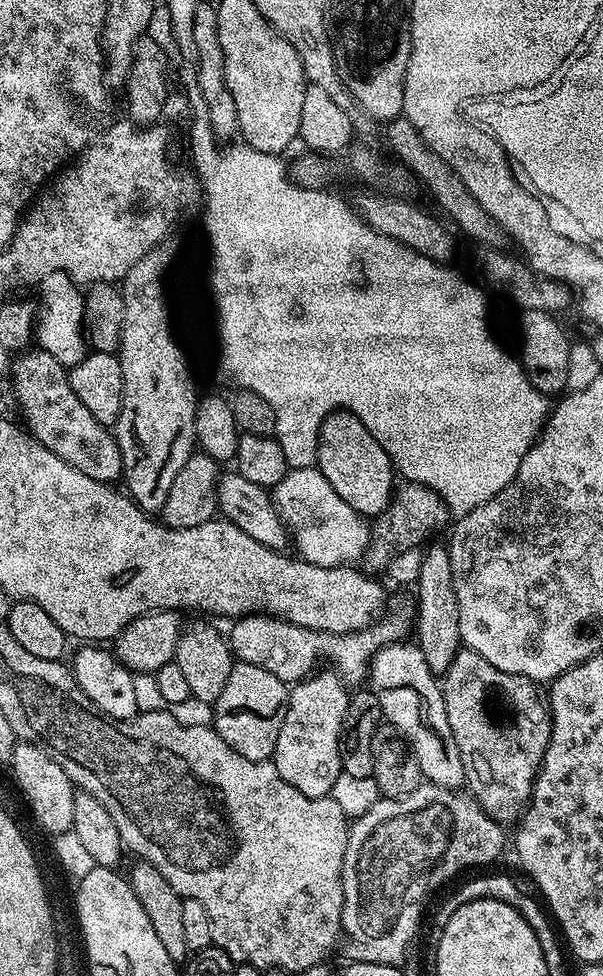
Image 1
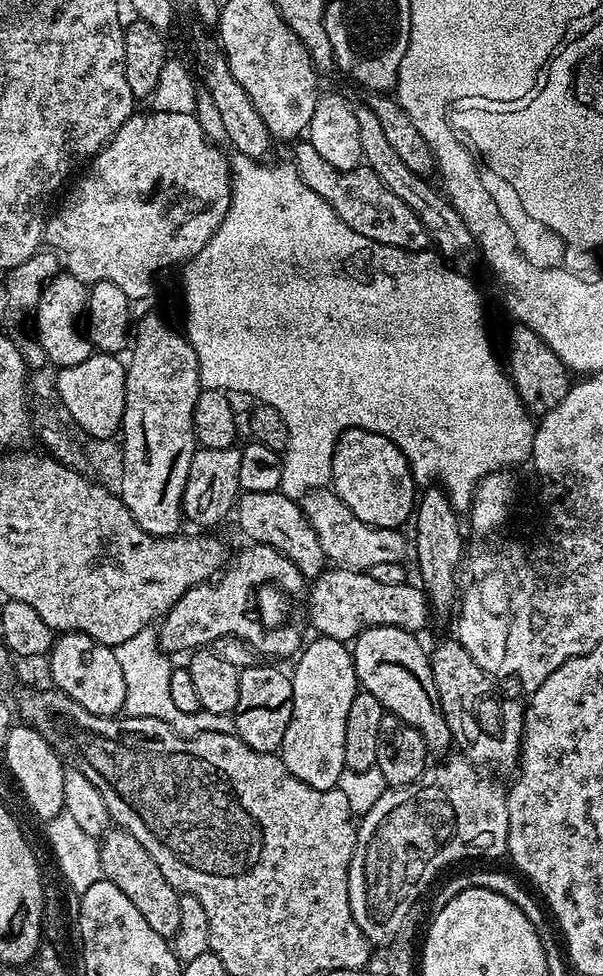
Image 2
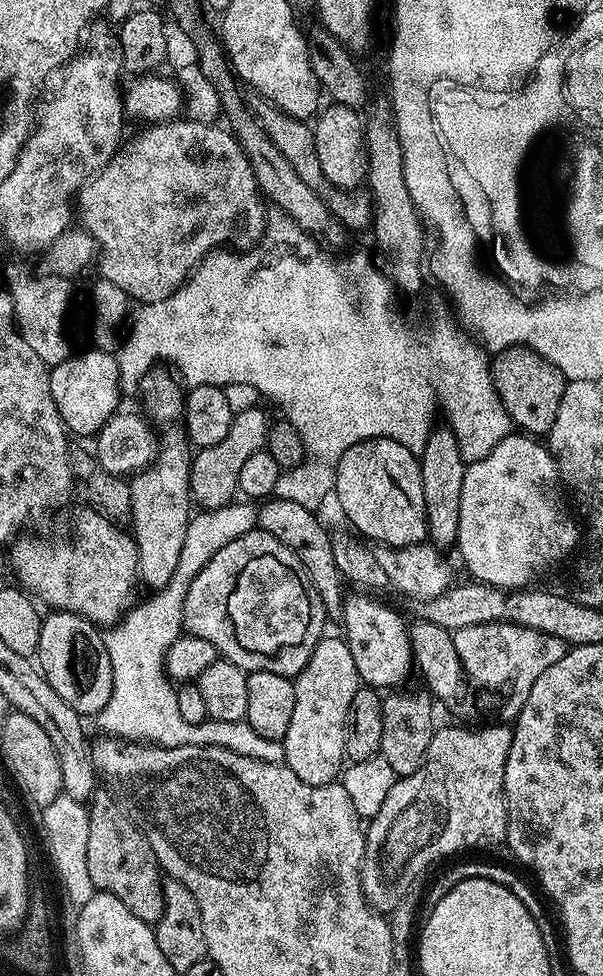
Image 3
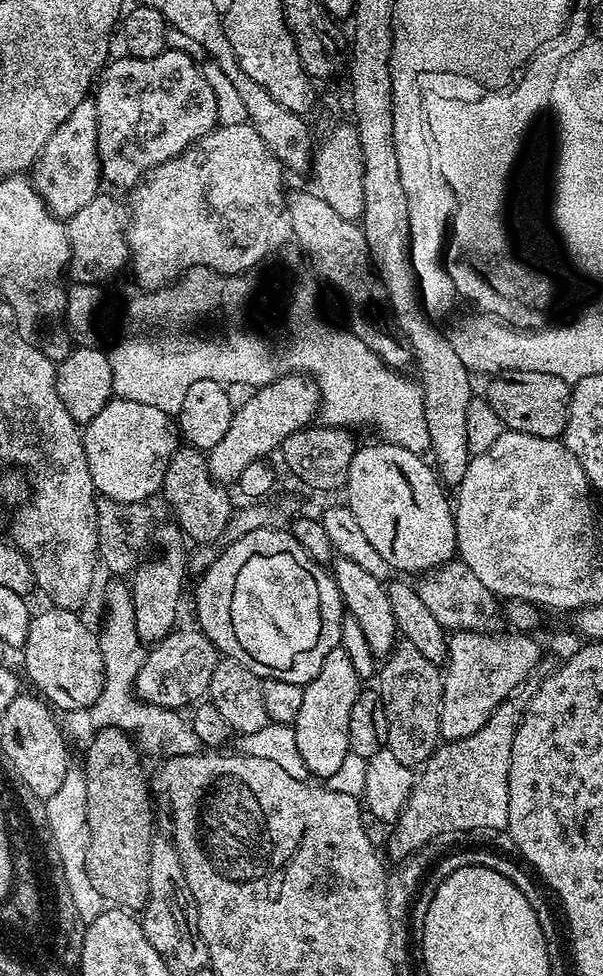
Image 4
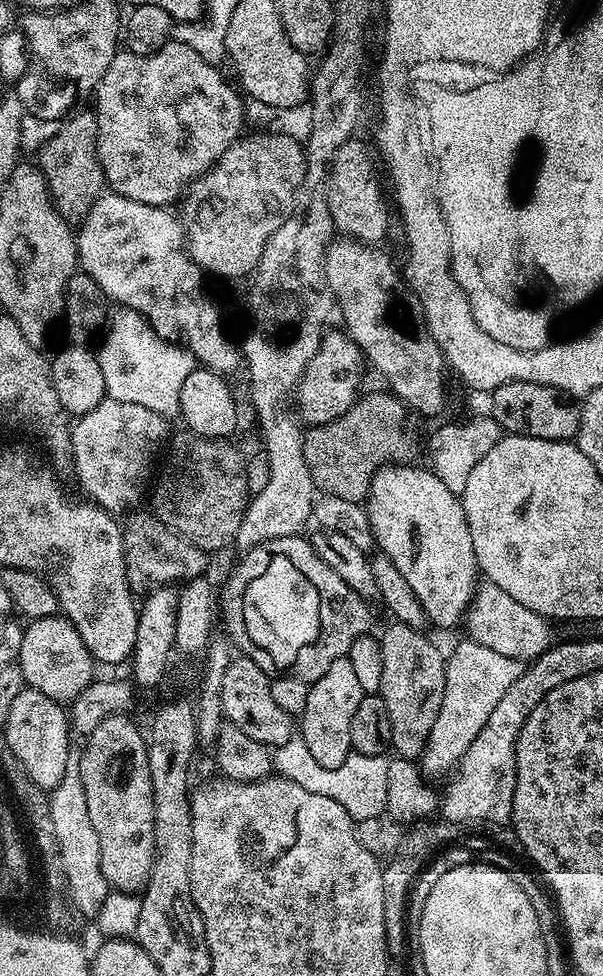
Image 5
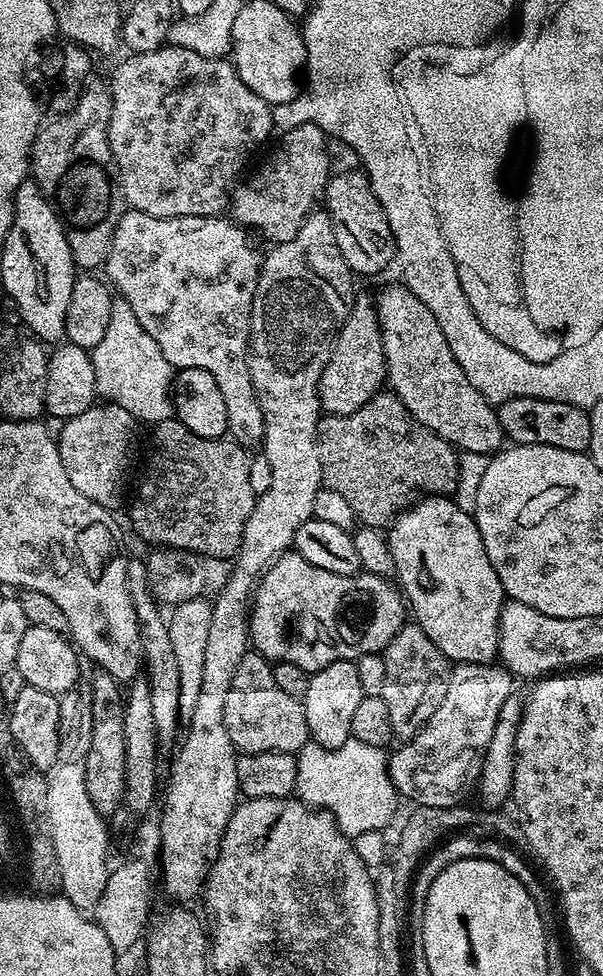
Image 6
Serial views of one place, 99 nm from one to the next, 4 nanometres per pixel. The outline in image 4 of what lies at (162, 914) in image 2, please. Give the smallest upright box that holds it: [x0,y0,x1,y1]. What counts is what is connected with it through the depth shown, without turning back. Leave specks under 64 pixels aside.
[82,730,152,910]

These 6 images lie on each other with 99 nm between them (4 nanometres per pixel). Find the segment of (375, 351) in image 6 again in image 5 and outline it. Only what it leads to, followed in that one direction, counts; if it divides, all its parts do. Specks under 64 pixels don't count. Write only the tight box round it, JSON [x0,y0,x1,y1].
[294,330,366,425]

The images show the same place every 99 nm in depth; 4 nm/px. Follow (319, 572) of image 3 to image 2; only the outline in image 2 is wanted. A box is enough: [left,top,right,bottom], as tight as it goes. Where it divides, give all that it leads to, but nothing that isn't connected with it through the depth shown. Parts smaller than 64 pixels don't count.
[238,491,326,578]

